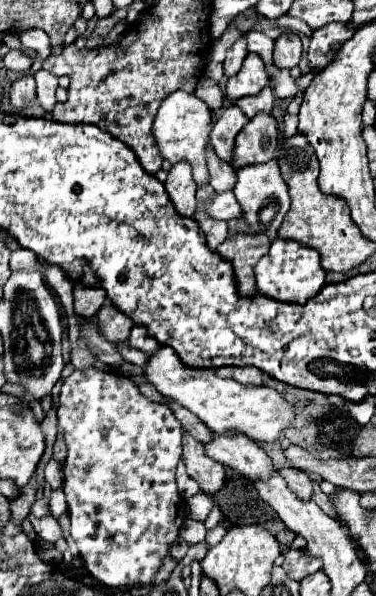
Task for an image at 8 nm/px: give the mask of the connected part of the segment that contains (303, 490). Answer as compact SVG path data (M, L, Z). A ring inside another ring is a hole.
M281 468L279 470L281 476L285 476L289 488L301 498L301 500L311 500L311 494L313 494L313 484L311 484L311 478L307 472L301 472L301 470L295 470L295 468Z

